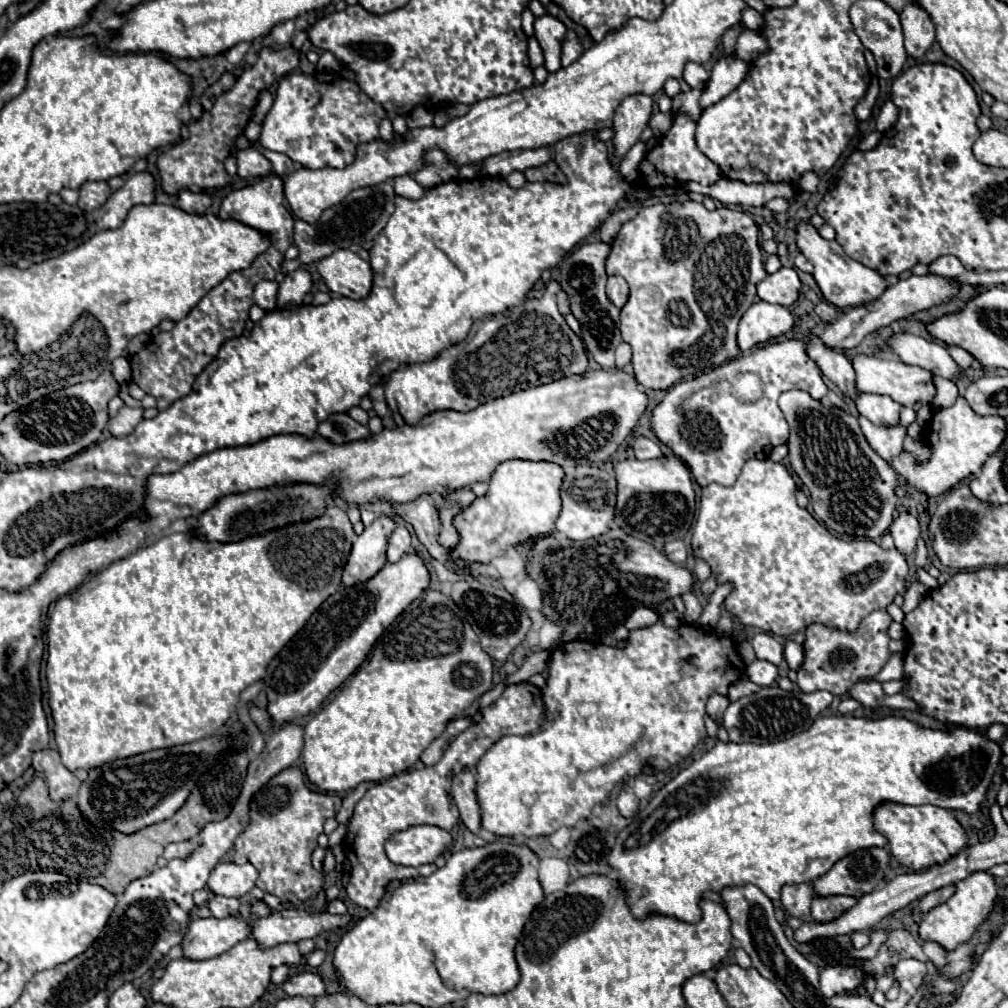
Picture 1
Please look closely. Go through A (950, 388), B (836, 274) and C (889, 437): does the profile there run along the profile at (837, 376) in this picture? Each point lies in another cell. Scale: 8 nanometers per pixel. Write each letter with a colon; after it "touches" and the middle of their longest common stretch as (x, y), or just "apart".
A: apart
B: apart
C: apart

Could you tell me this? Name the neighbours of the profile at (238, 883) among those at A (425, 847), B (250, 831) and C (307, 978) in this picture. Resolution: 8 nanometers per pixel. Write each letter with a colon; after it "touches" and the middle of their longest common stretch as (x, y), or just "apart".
A: apart
B: touches (251, 865)
C: apart

